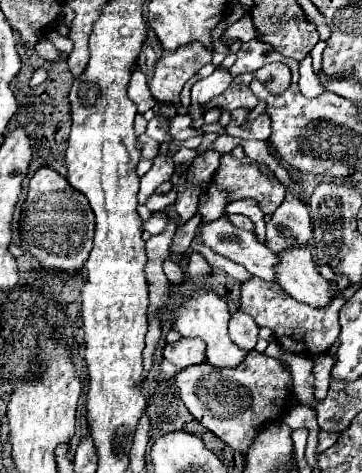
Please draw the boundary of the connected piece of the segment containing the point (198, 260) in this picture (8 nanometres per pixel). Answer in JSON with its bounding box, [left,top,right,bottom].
[188,252,212,282]

